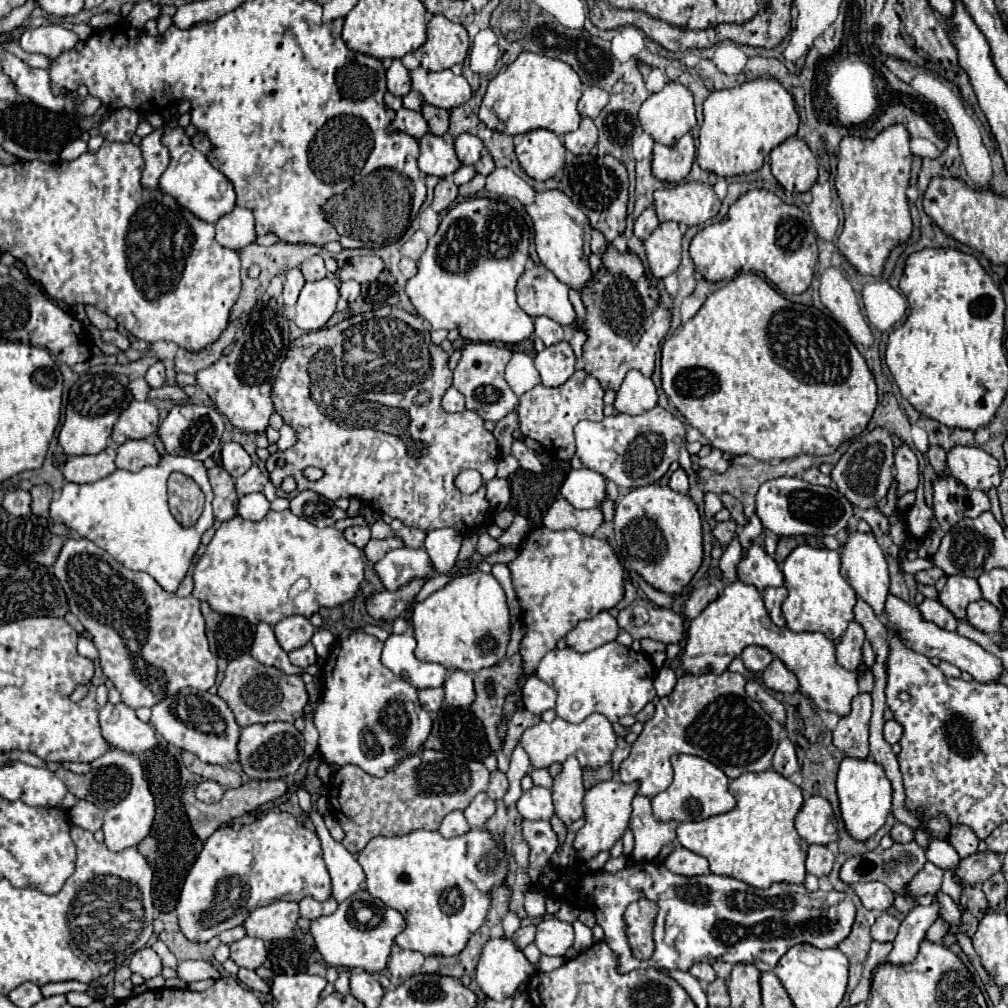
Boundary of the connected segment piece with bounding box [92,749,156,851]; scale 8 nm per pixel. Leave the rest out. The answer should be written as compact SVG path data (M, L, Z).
M110 749L106 755L96 759L92 763L92 767L104 765L104 763L106 765L122 765L132 775L132 789L130 789L128 797L104 813L104 827L102 827L104 837L106 837L104 841L110 847L110 851L122 851L126 847L138 845L150 833L152 823L154 823L154 815L156 815L156 803L154 803L154 795L150 793L150 785L144 779L142 763L136 755L132 755L128 751L122 751L122 749Z

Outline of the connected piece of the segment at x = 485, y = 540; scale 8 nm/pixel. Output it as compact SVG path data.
M482 533L480 535L480 539L478 539L478 553L480 555L492 555L492 553L496 553L498 549L500 549L502 545L496 541L496 539L492 539L488 533Z

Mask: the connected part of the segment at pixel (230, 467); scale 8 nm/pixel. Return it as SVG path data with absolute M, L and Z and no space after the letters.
M226 443L222 447L222 453L220 453L220 461L222 461L222 467L236 479L240 475L244 475L250 467L252 467L252 459L250 455L244 451L242 445L238 443Z

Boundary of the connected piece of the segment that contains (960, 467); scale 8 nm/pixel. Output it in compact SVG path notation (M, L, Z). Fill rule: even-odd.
M964 445L952 447L946 465L950 469L950 475L968 489L988 491L1000 485L998 461L980 447L964 447Z

